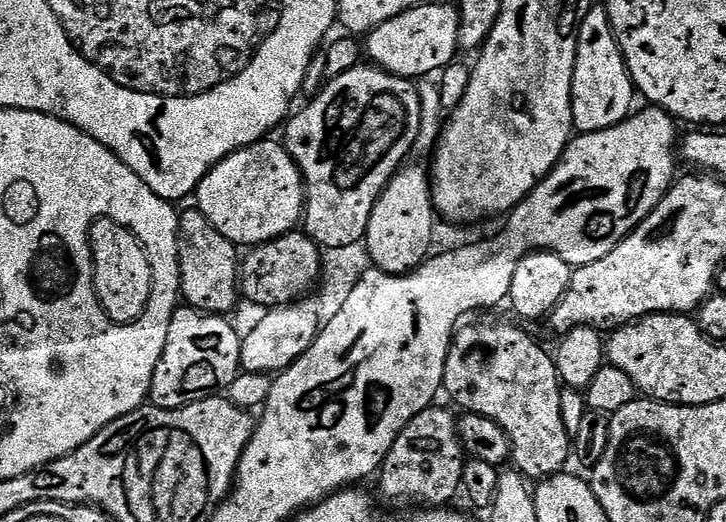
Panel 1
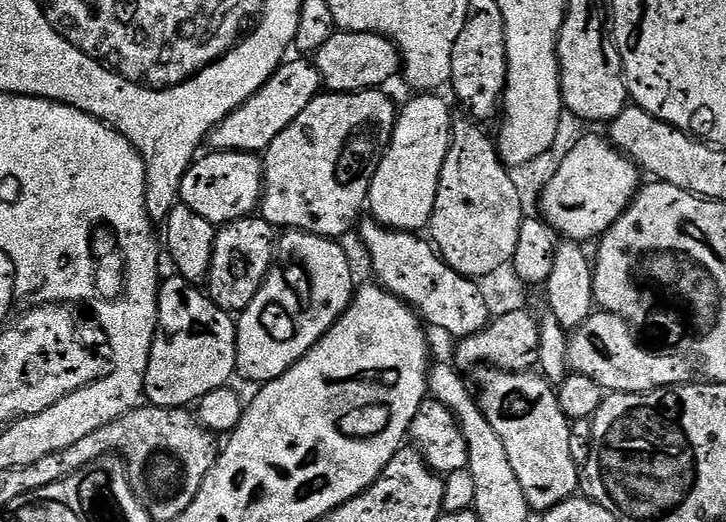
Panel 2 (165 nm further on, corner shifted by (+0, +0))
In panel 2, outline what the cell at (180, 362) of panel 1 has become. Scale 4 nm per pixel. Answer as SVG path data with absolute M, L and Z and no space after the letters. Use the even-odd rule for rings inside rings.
M172 274L169 280L167 277L160 285L156 337L146 366L144 396L147 403L154 408L188 408L210 394L210 390L225 387L236 372L236 338L237 321L220 309L203 287L179 274Z

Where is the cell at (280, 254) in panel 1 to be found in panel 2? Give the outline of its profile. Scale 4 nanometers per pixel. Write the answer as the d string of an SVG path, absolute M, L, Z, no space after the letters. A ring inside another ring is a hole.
M259 214L244 216L219 225L216 229L212 265L208 271L206 291L220 309L229 314L241 314L250 306L268 273L274 267L274 229Z

